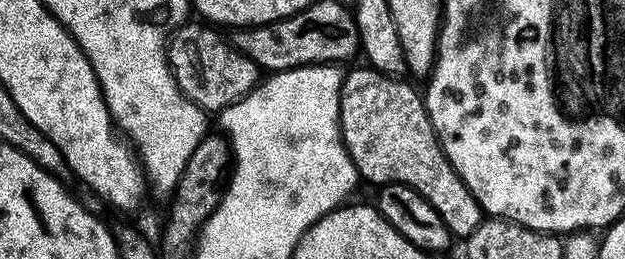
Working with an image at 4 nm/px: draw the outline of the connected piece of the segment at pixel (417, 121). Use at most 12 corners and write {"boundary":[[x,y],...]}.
{"boundary":[[369,68],[342,83],[342,138],[365,181],[407,186],[455,239],[480,204],[423,95]]}

